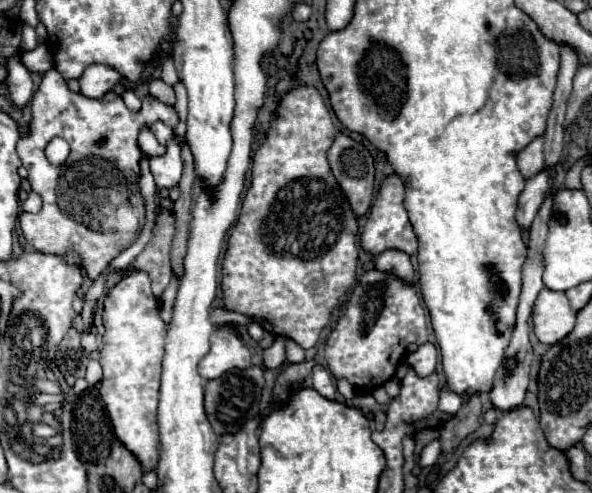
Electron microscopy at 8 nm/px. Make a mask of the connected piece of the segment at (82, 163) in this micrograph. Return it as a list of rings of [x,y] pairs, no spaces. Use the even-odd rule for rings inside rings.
[[[56,69],[42,75],[42,83],[32,97],[30,107],[32,121],[28,133],[18,139],[18,155],[30,173],[28,179],[32,189],[44,199],[44,205],[36,215],[22,213],[20,229],[26,241],[38,251],[52,251],[56,255],[68,251],[76,253],[86,277],[96,279],[118,253],[136,241],[138,225],[134,229],[130,221],[140,219],[140,223],[144,223],[142,195],[138,195],[142,161],[138,133],[154,121],[164,121],[174,129],[178,124],[178,113],[152,95],[146,95],[142,99],[142,109],[134,113],[114,91],[106,93],[102,99],[70,93],[64,77]],[[52,137],[64,137],[72,147],[66,163],[58,167],[50,165],[44,157],[44,147]]]

